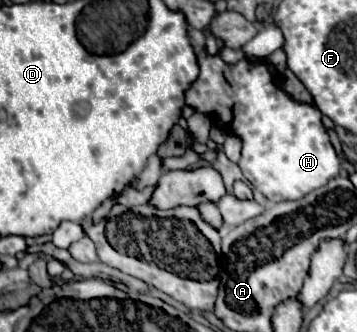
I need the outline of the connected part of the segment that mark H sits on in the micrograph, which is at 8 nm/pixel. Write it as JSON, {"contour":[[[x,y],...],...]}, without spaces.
{"contour":[[[199,53],[199,65],[201,73],[199,79],[191,85],[191,89],[185,95],[187,105],[195,107],[197,111],[203,113],[217,113],[219,115],[219,125],[221,125],[221,115],[233,115],[231,119],[231,131],[241,137],[243,141],[243,155],[239,159],[239,167],[247,181],[259,189],[269,201],[295,201],[311,193],[313,189],[325,185],[329,179],[337,177],[341,167],[337,163],[337,153],[333,145],[329,143],[327,131],[321,123],[321,113],[317,107],[297,103],[293,101],[281,85],[281,77],[273,75],[265,63],[261,65],[249,65],[247,59],[227,65],[221,61],[219,55],[211,57],[205,53]]]}

